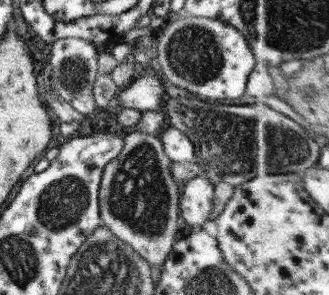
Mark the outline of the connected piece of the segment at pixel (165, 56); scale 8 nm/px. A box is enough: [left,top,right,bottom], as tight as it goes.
[152,16,257,103]

